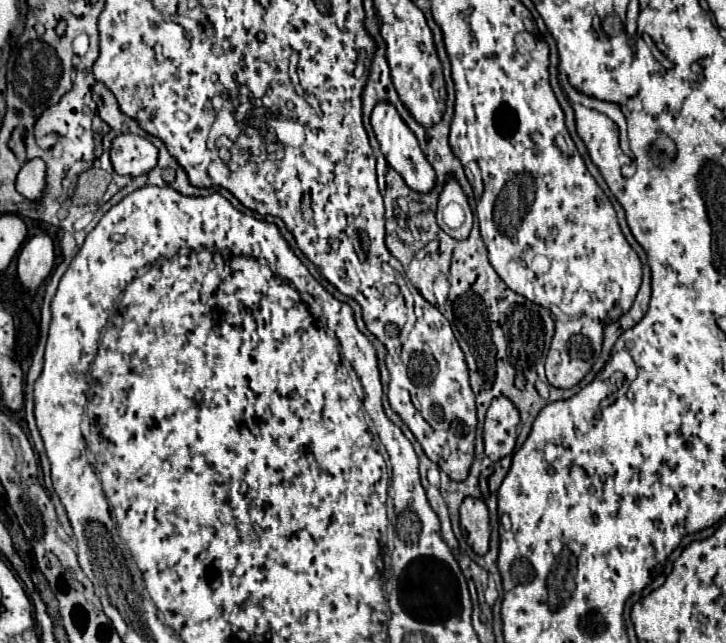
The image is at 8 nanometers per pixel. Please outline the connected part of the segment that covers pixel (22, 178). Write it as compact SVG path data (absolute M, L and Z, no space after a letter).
M35 158L23 164L21 172L17 174L17 192L23 194L27 200L41 200L43 190L47 186L47 166L43 160Z

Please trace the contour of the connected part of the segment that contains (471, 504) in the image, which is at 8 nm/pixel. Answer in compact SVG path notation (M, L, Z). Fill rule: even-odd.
M467 498L461 504L461 528L465 532L467 544L475 550L475 554L483 556L489 550L489 512L487 504L479 498Z

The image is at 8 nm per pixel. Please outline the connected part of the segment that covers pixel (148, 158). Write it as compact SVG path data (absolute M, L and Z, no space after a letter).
M133 134L117 136L111 146L111 162L115 172L121 176L137 178L151 172L157 164L157 156L157 148L147 138Z

